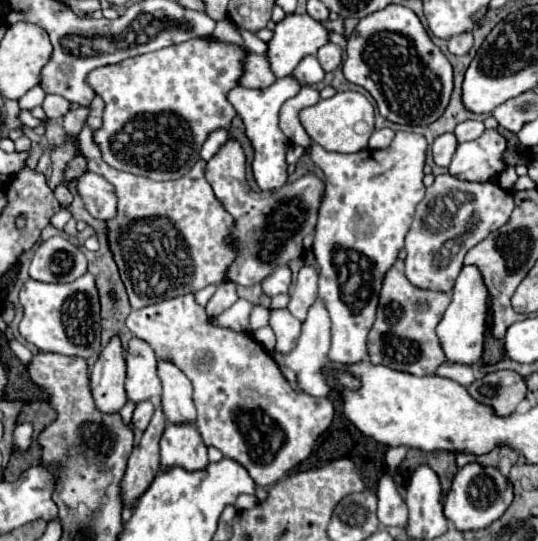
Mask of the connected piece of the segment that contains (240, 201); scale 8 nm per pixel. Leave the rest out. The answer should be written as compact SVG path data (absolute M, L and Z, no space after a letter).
M229 138L223 148L207 160L205 178L213 186L215 196L237 222L235 236L239 254L227 270L227 280L241 286L263 282L277 266L283 266L303 254L301 240L313 232L323 196L323 182L317 176L307 174L291 184L285 184L283 188L253 192L245 180L245 152L235 138Z

